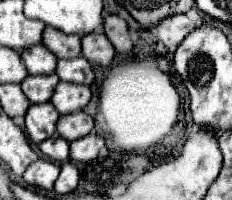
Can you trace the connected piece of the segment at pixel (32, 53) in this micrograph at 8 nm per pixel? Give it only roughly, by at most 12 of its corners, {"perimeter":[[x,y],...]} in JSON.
{"perimeter":[[43,44],[23,50],[29,74],[53,74],[57,58]]}

